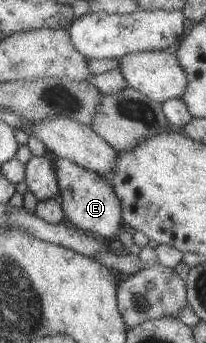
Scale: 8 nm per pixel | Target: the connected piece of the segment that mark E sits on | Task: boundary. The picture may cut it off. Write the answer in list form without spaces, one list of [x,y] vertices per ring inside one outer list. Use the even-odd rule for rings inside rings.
[[[69,158],[55,159],[55,166],[60,184],[61,204],[64,206],[66,220],[75,227],[98,238],[109,238],[120,233],[124,218],[122,204],[114,186],[99,173],[87,170]]]

